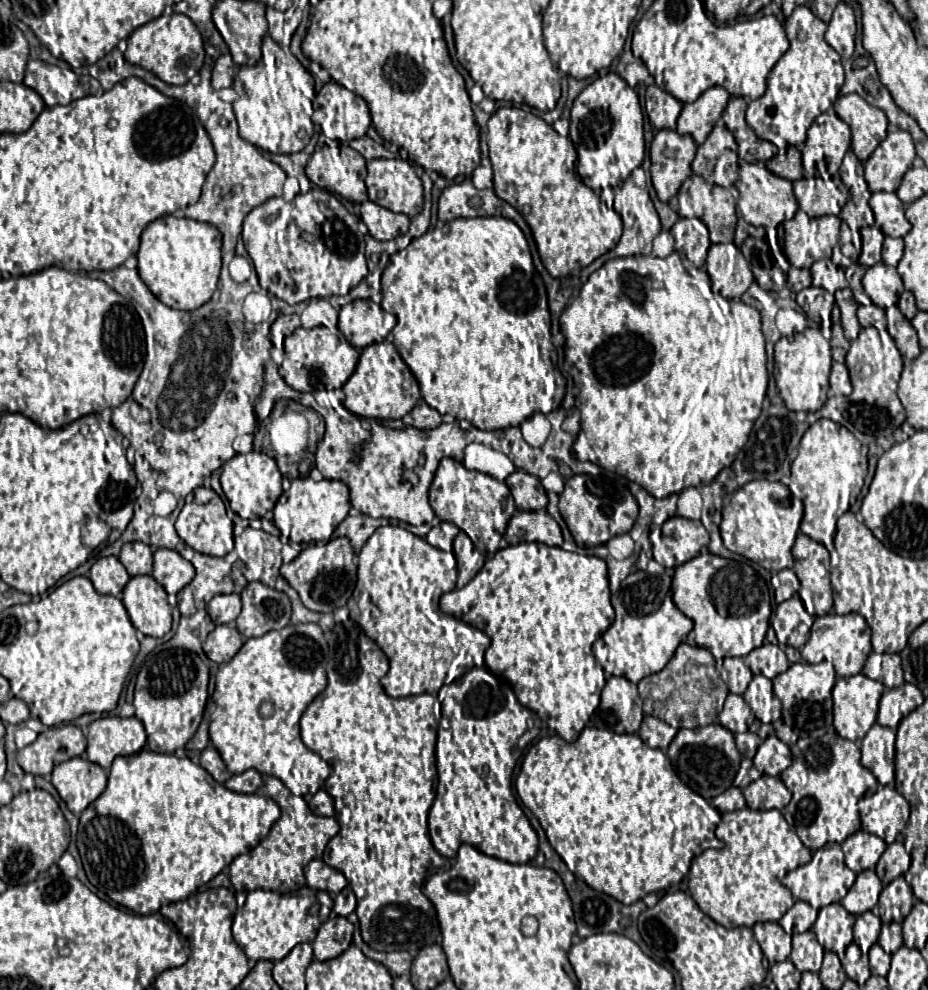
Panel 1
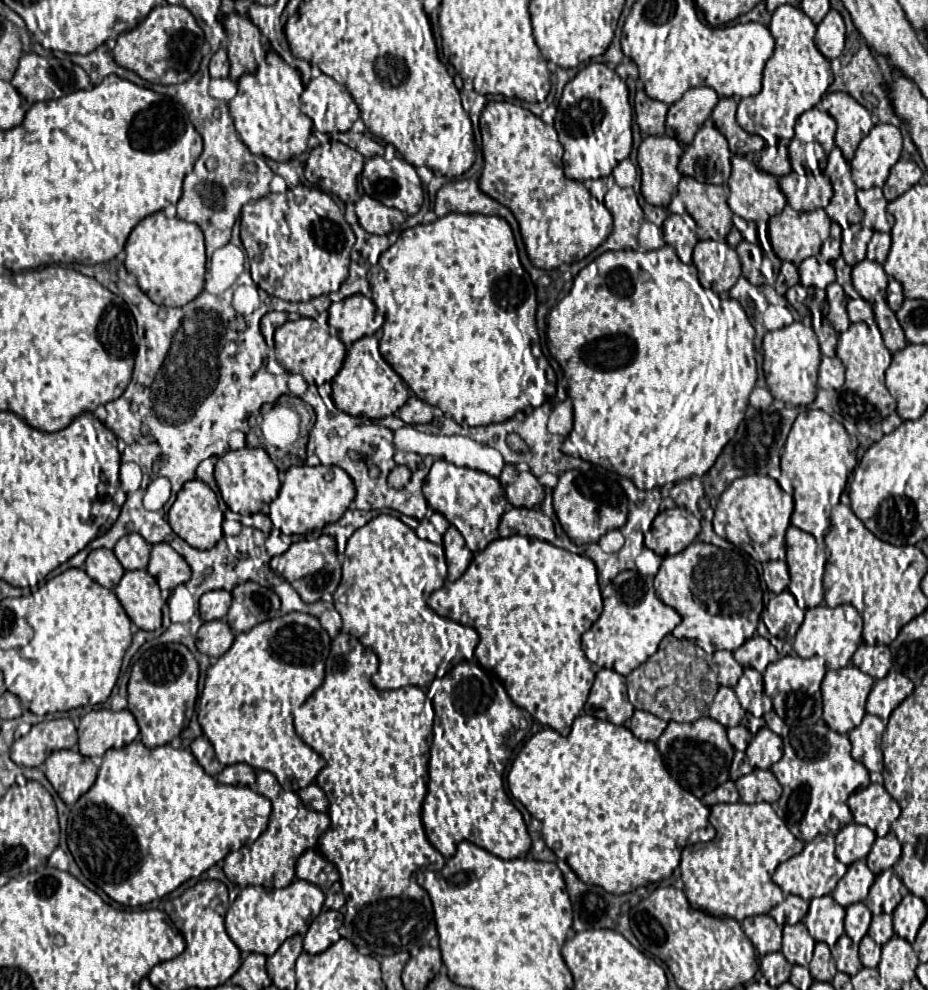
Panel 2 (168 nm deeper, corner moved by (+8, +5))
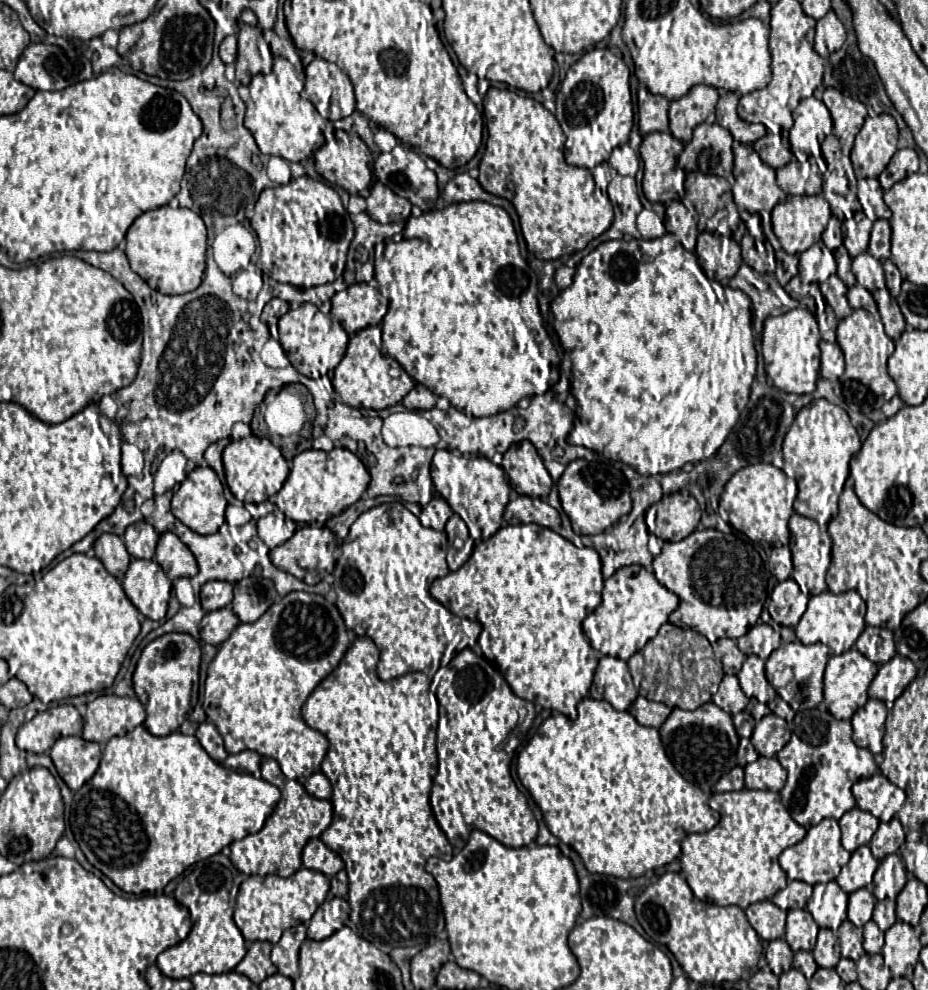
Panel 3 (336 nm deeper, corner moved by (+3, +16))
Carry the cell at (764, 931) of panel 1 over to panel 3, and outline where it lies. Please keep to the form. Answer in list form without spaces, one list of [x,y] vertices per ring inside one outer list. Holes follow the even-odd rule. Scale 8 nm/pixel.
[[[770,900],[750,904],[746,910],[750,926],[758,932],[762,940],[776,940],[784,938],[784,926],[786,926],[786,912],[780,910]]]

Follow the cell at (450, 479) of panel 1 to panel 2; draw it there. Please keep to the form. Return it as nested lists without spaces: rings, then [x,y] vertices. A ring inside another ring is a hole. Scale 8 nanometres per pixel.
[[[439,459],[433,463],[433,467],[425,479],[423,495],[437,513],[445,515],[445,519],[459,529],[467,547],[473,553],[483,551],[491,541],[495,541],[499,537],[497,525],[499,525],[501,515],[509,507],[509,503],[505,499],[505,489],[501,487],[499,479],[495,479],[483,471],[457,467],[445,459]]]

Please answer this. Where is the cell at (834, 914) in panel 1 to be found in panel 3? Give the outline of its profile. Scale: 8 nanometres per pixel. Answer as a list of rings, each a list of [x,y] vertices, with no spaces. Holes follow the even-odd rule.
[[[828,882],[813,886],[812,898],[806,908],[820,928],[836,932],[838,926],[848,916],[846,906],[848,906],[848,894],[836,882]]]

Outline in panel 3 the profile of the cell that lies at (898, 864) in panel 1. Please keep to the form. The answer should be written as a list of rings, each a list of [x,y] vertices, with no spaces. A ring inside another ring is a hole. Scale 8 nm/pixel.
[[[894,816],[890,822],[880,824],[876,834],[872,836],[870,850],[872,850],[873,856],[876,856],[878,860],[882,860],[888,854],[898,852],[902,844],[904,844],[904,830],[902,830],[900,820]]]

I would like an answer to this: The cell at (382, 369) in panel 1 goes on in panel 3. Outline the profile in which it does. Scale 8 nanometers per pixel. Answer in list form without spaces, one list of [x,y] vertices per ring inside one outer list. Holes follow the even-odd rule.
[[[379,326],[364,328],[362,332],[356,332],[350,338],[346,356],[338,364],[332,380],[332,386],[344,404],[352,408],[384,410],[388,406],[402,402],[402,398],[410,392],[410,388],[416,386],[416,382],[402,370],[402,366],[392,356],[384,354],[380,348],[382,348],[382,331]]]

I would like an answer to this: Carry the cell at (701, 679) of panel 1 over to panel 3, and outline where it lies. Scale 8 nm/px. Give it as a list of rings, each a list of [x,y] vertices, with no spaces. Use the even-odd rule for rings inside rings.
[[[670,622],[664,624],[658,636],[628,660],[628,666],[640,694],[648,700],[664,702],[668,708],[682,710],[696,710],[698,706],[710,702],[724,676],[706,636],[690,628],[678,628]]]

